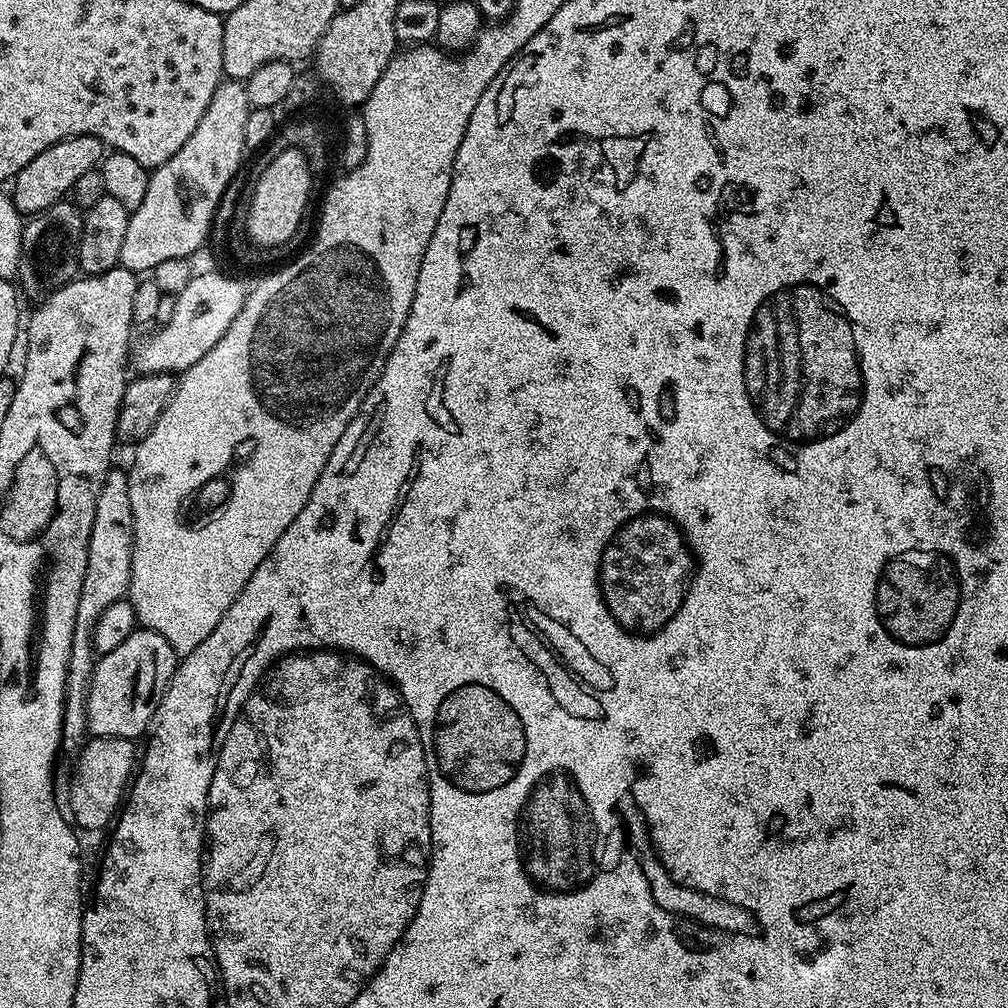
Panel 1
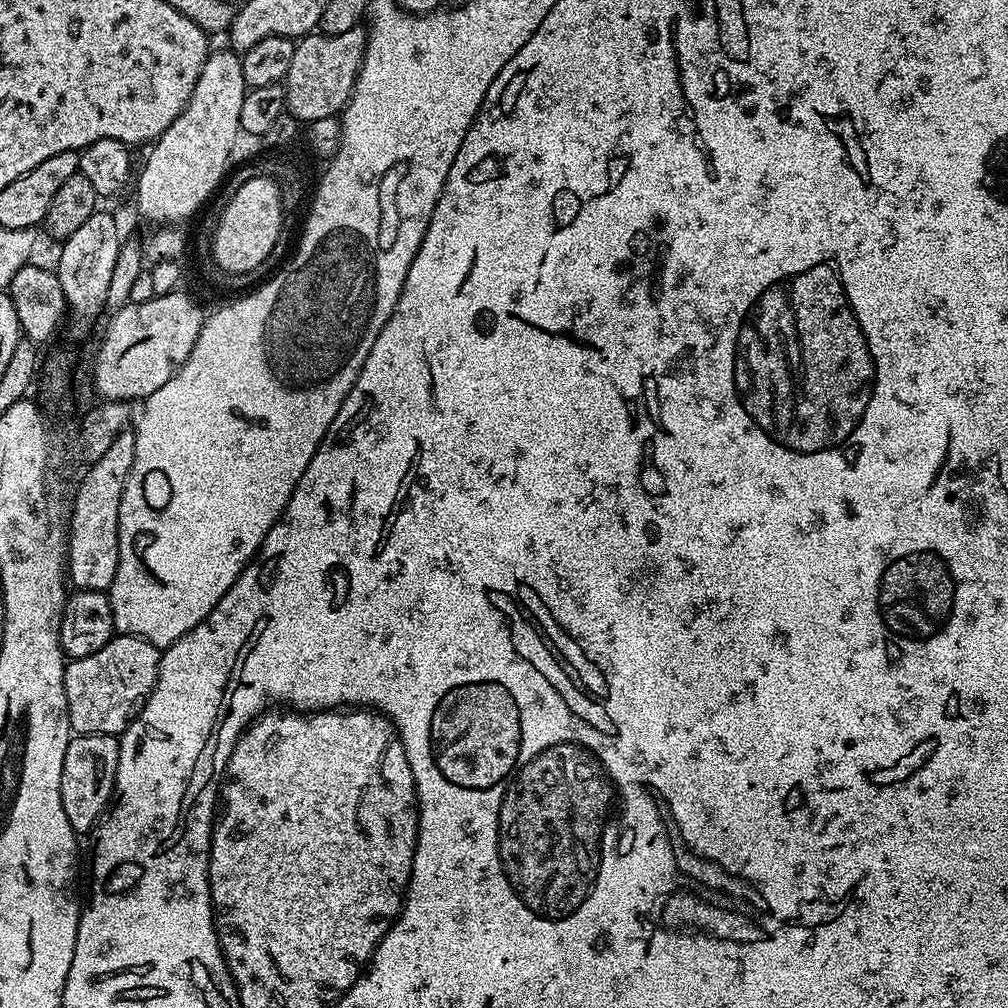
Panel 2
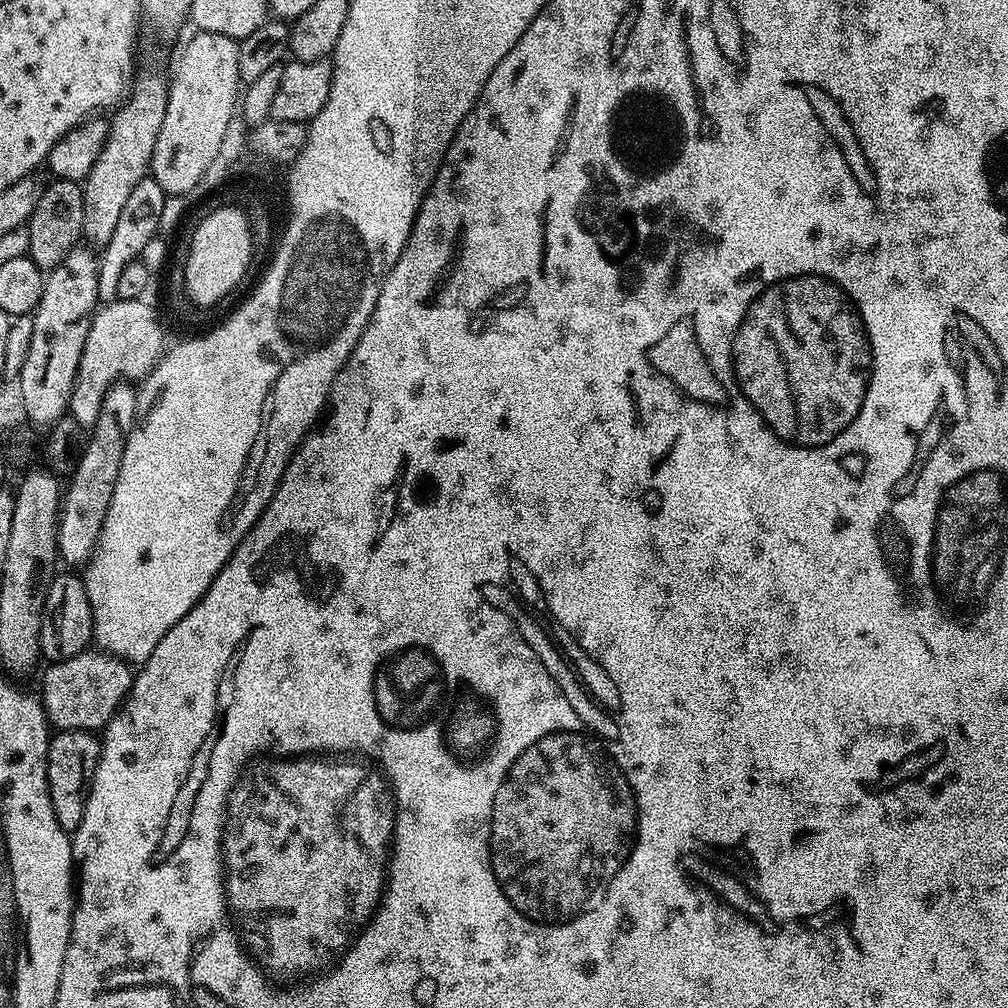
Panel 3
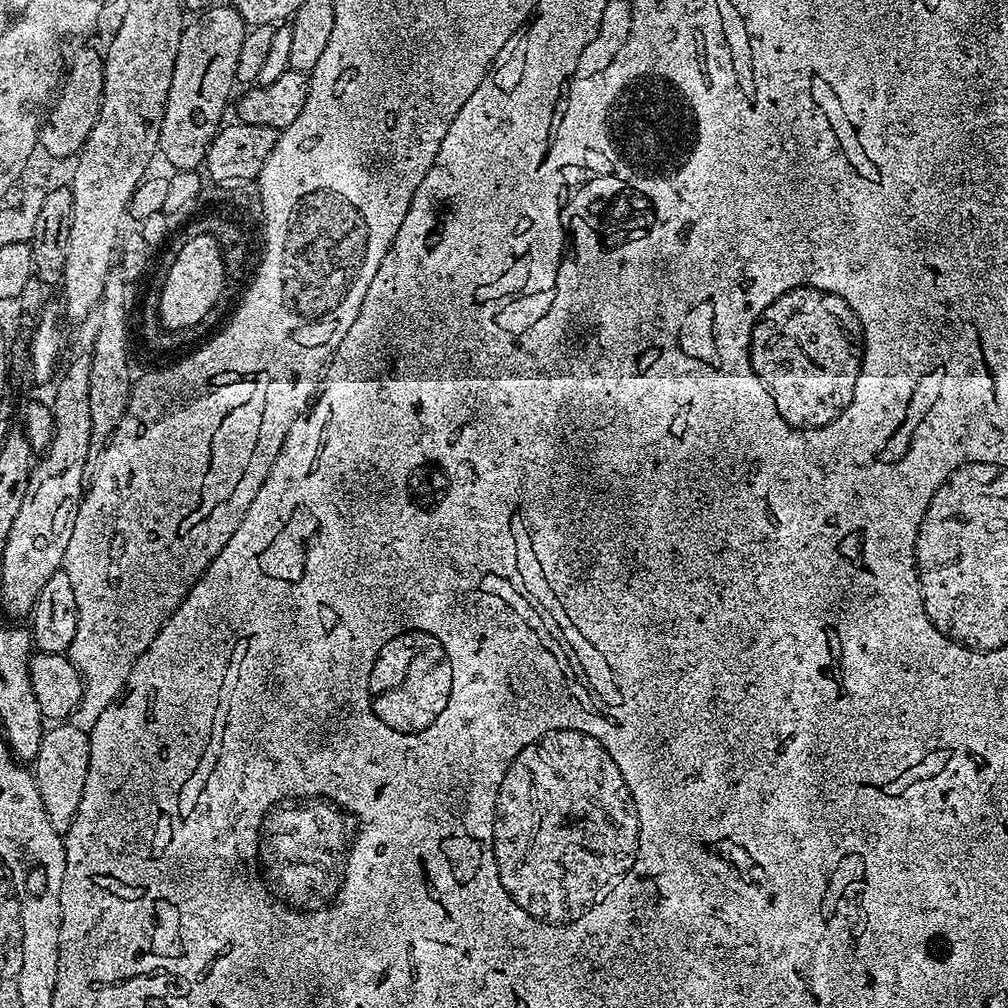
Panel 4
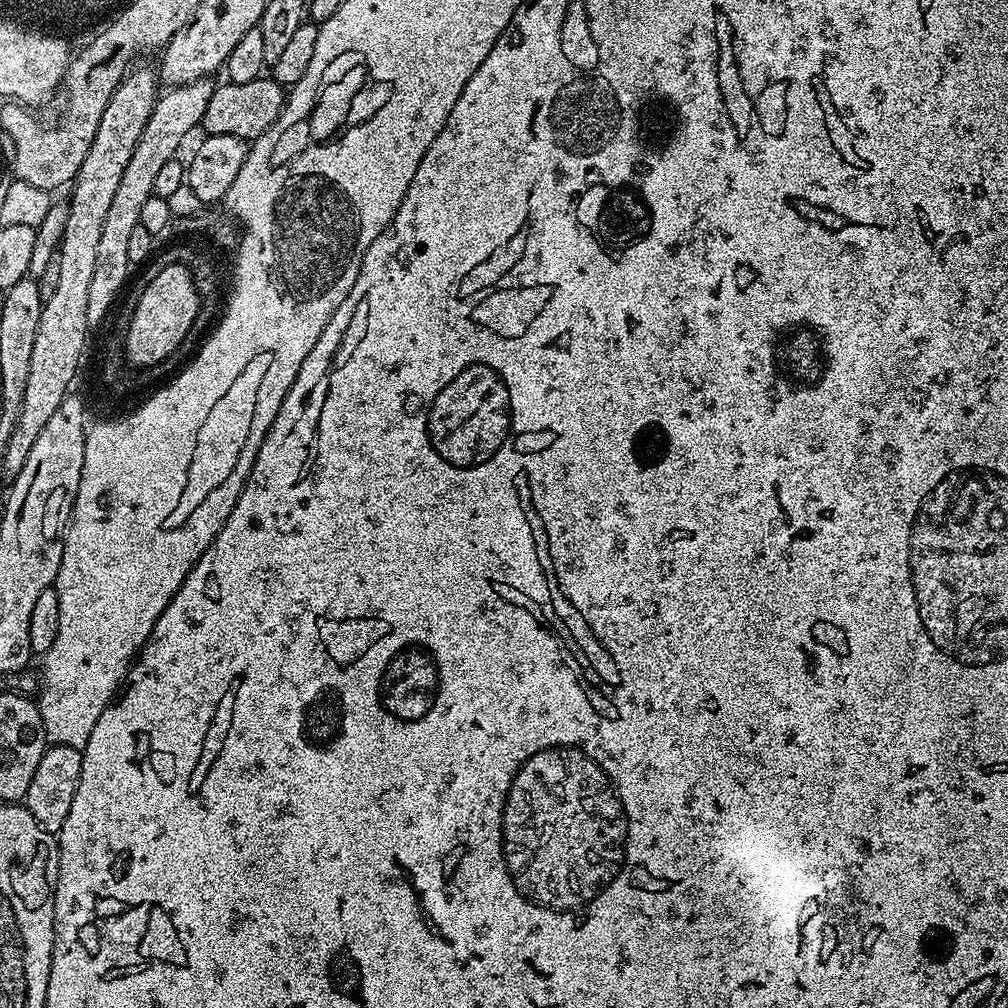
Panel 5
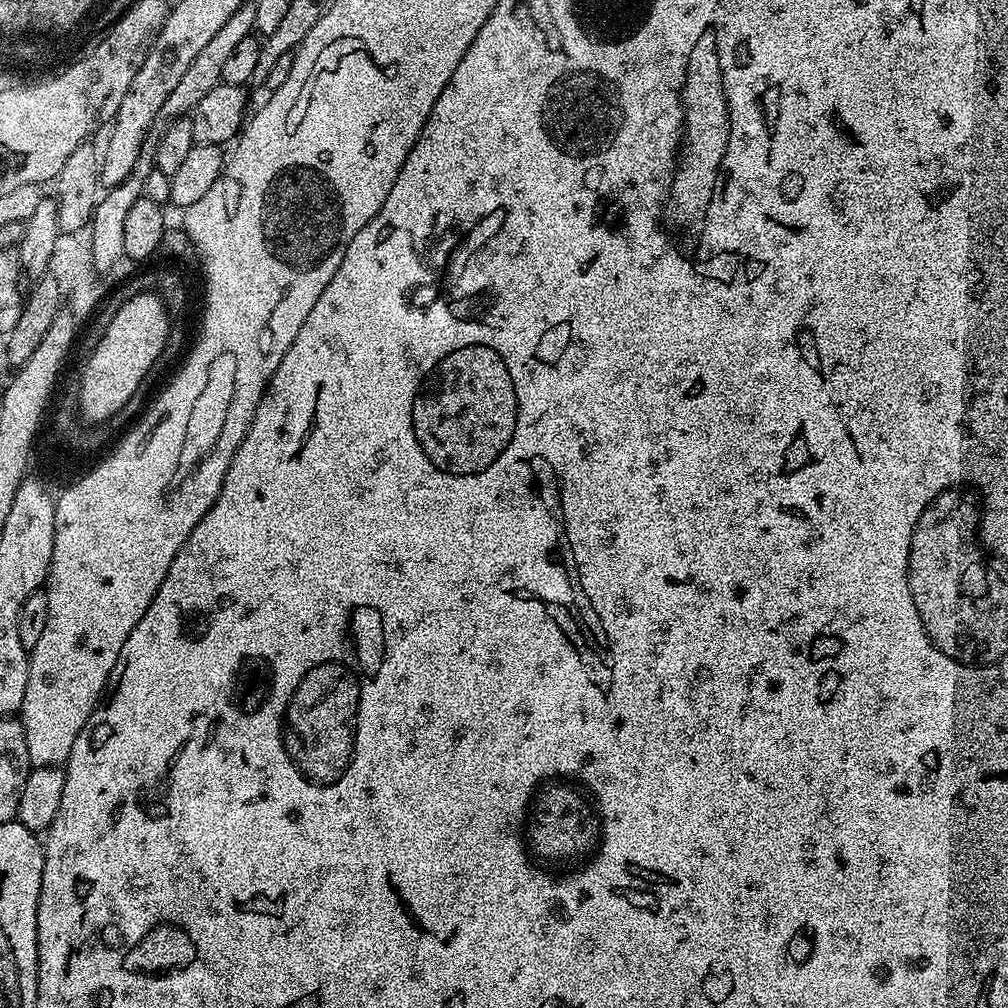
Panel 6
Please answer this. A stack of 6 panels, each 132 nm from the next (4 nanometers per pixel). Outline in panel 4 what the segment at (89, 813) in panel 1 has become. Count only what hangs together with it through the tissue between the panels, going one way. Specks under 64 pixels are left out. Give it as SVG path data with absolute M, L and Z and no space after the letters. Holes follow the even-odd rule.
M71 722L53 723L45 731L42 746L38 746L34 775L38 798L42 798L46 818L50 818L50 826L54 826L56 832L68 832L78 814L78 802L82 802L82 789L86 787L86 770L90 770L88 733L78 730Z

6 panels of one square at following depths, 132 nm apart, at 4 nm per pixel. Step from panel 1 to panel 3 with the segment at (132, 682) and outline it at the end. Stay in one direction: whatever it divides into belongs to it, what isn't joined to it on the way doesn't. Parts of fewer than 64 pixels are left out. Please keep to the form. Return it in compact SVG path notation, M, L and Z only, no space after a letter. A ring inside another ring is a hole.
M89 650L74 658L49 663L47 667L42 691L44 713L53 729L65 732L96 732L107 728L121 704L127 701L134 679L133 669L125 661L104 650Z

